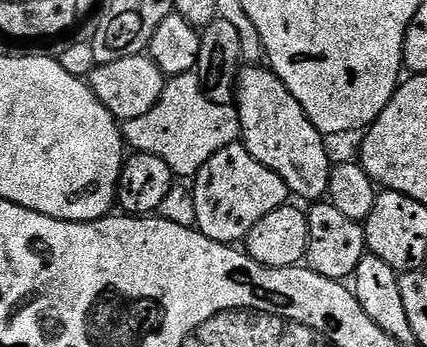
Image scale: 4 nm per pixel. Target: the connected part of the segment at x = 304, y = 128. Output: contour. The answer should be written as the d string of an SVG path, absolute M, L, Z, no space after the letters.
M242 67L238 71L235 106L240 116L242 143L251 156L284 180L290 193L306 202L320 201L329 191L330 160L324 135L311 124L302 105L268 67Z

